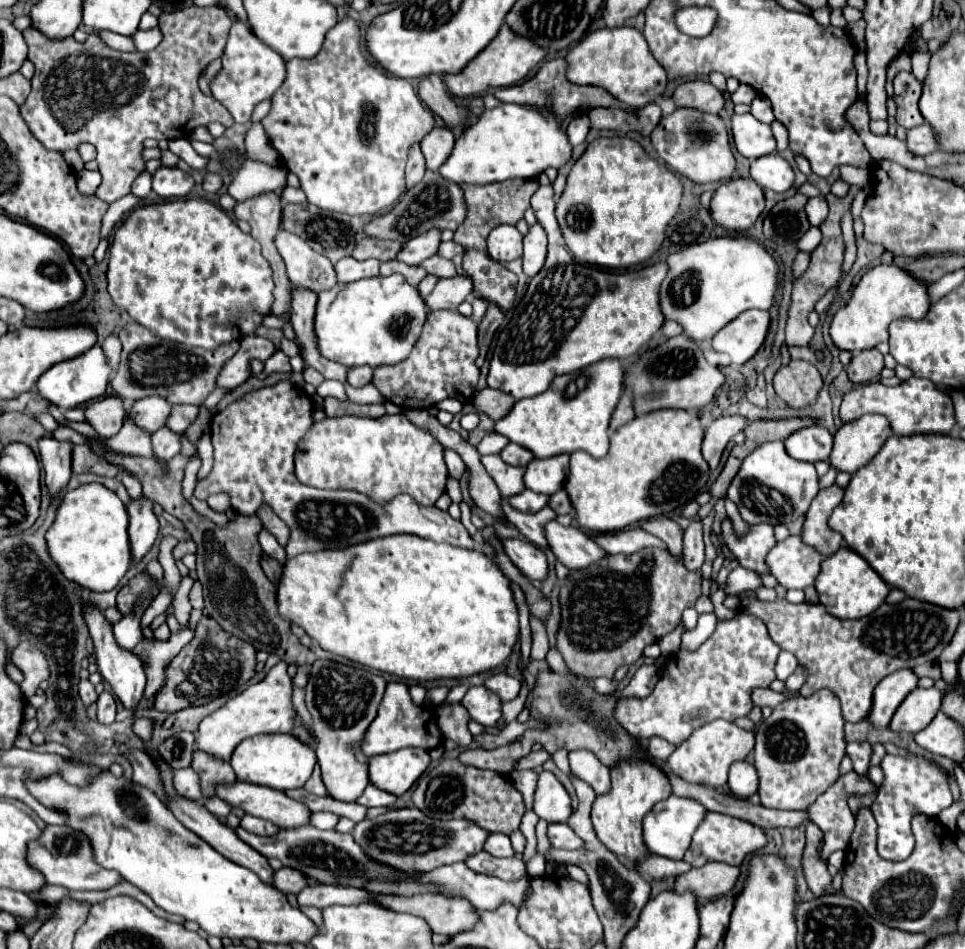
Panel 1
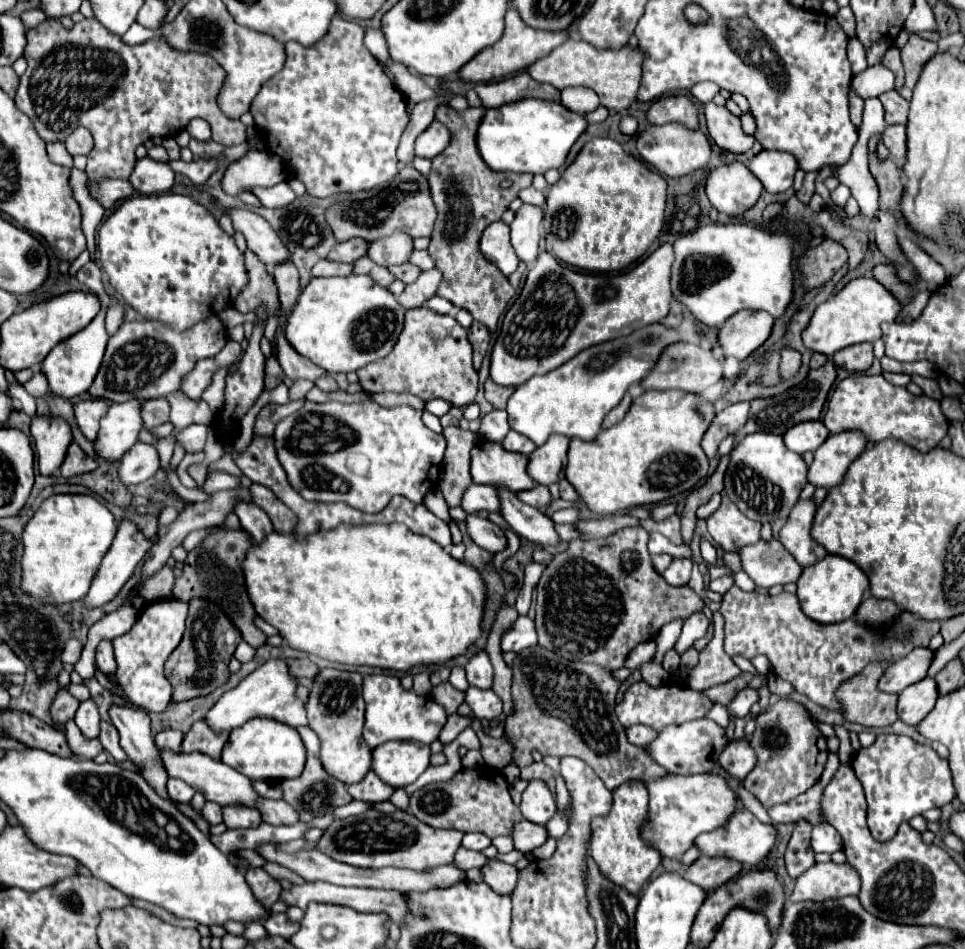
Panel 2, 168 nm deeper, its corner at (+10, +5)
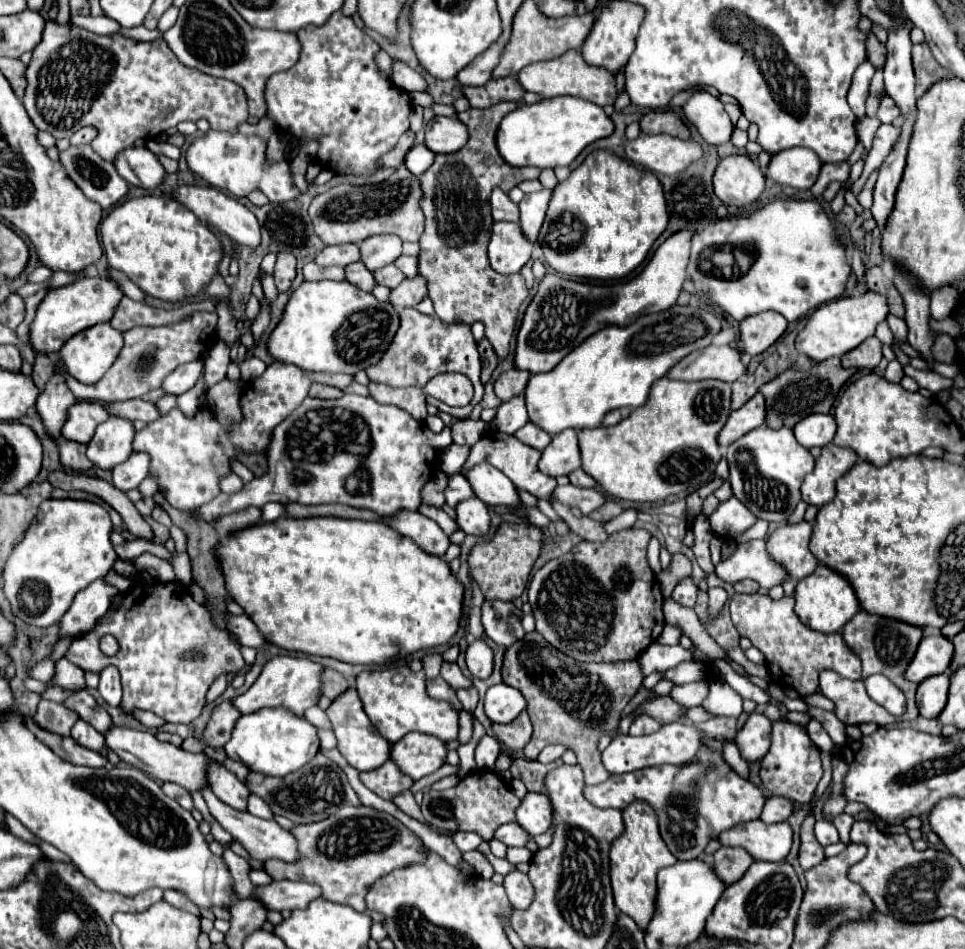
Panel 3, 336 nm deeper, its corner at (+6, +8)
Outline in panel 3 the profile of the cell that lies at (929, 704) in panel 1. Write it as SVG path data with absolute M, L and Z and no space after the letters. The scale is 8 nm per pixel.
M937 674L927 678L917 686L917 708L923 718L937 718L947 702L947 688L949 688L949 674Z

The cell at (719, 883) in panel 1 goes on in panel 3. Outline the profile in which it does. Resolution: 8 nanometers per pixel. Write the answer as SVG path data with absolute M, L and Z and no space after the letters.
M721 846L715 854L713 854L713 872L721 878L721 882L725 884L733 884L737 882L745 870L753 864L755 860L741 848L727 848Z

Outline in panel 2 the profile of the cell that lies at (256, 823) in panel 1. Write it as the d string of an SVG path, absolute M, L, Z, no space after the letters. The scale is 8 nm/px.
M225 805L223 807L223 821L229 829L257 827L261 823L261 815L255 807L245 809L245 805Z

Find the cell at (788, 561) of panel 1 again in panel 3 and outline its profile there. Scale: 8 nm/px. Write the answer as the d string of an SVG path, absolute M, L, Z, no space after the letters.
M749 540L739 544L731 558L715 566L715 572L721 580L729 584L751 578L765 590L787 580L787 570L783 570L783 566L779 566L775 558L771 558L765 540Z

